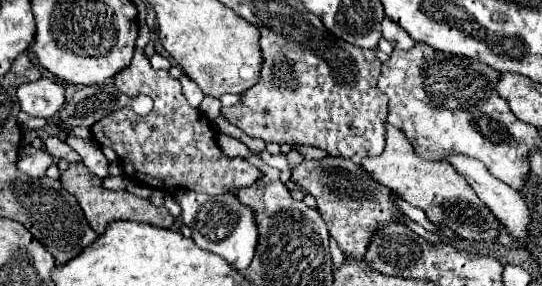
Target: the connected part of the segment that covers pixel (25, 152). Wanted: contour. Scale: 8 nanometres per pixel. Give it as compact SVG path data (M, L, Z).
M30 144L20 146L20 156L18 156L20 172L34 176L34 178L42 178L42 176L46 176L46 170L50 164L52 164L52 156L48 156L46 150L36 150Z

